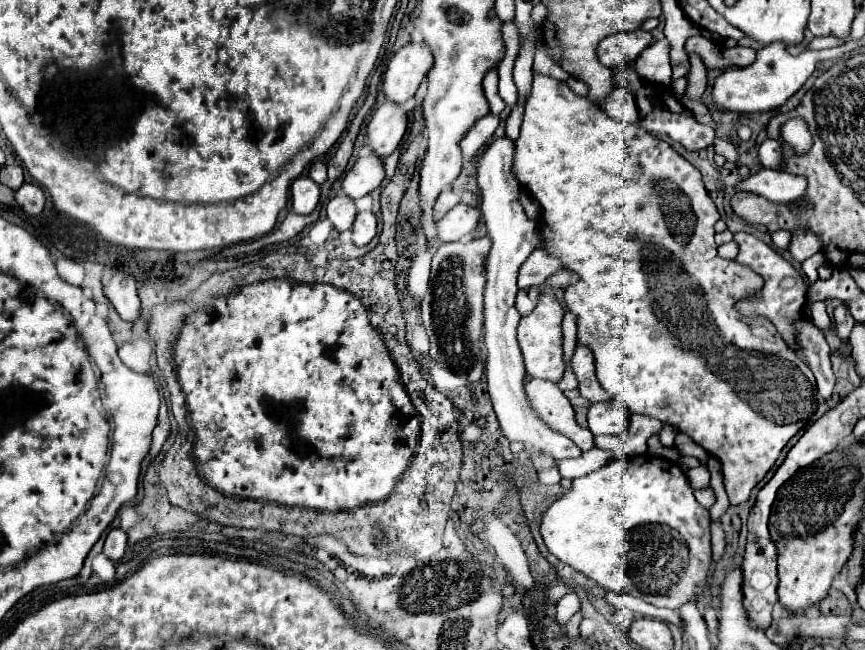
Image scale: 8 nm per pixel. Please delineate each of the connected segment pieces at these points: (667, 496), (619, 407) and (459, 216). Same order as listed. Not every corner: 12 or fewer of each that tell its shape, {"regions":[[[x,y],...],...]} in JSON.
{"regions":[[[613,459],[543,515],[605,591],[679,609],[711,519],[681,465]],[[615,399],[593,403],[589,431],[623,435],[629,409]],[[455,205],[437,221],[441,241],[459,241],[479,221],[479,209]]]}

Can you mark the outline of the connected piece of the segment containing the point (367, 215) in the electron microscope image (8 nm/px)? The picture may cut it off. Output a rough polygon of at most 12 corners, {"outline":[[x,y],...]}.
{"outline":[[359,211],[351,227],[351,241],[367,245],[377,233],[371,211]]}

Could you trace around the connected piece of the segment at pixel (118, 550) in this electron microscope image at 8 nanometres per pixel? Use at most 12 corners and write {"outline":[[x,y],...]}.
{"outline":[[111,529],[103,553],[117,561],[125,553],[127,533]]}

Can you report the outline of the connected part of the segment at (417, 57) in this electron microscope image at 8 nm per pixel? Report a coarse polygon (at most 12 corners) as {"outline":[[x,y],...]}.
{"outline":[[407,43],[383,73],[385,101],[411,99],[433,61]]}

